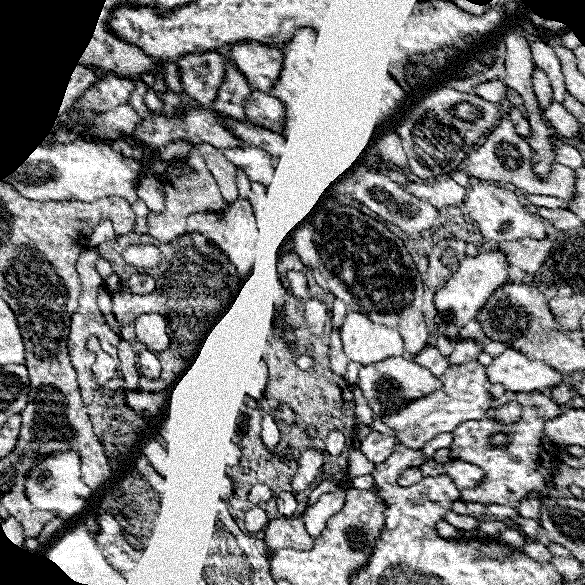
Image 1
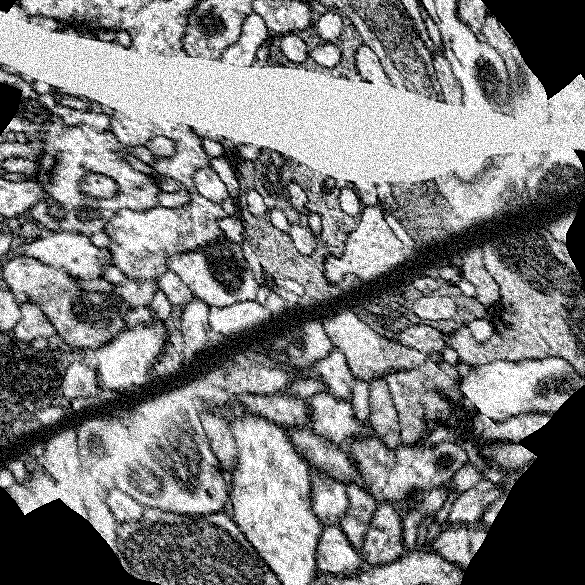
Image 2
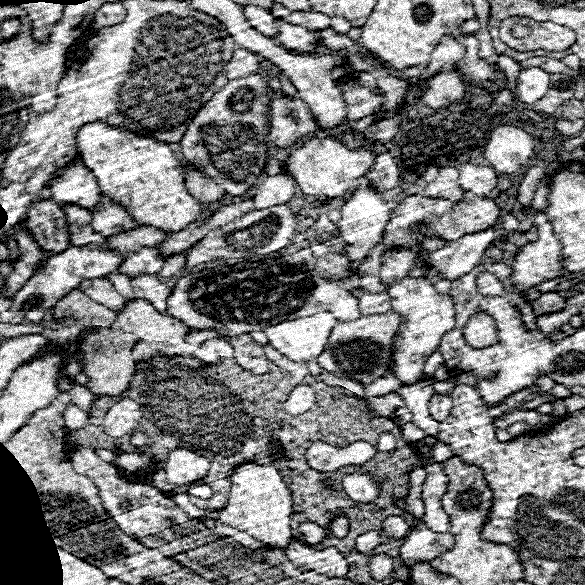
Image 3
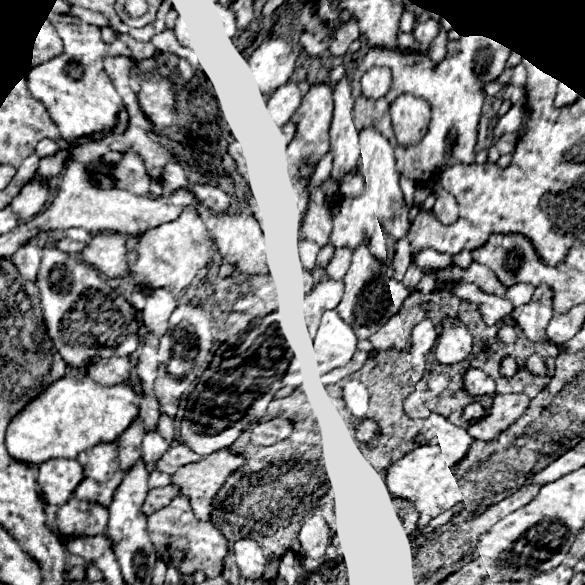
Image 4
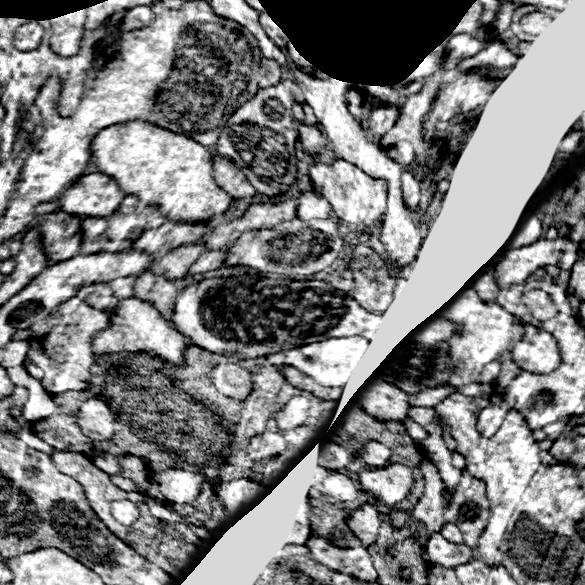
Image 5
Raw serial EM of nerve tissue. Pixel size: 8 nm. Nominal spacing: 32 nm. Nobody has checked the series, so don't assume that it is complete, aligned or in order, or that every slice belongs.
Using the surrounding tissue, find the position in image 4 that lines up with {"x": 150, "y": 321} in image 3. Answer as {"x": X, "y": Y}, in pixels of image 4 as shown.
{"x": 206, "y": 470}

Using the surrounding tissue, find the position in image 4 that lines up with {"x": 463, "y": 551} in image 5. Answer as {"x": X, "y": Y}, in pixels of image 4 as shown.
{"x": 544, "y": 288}

